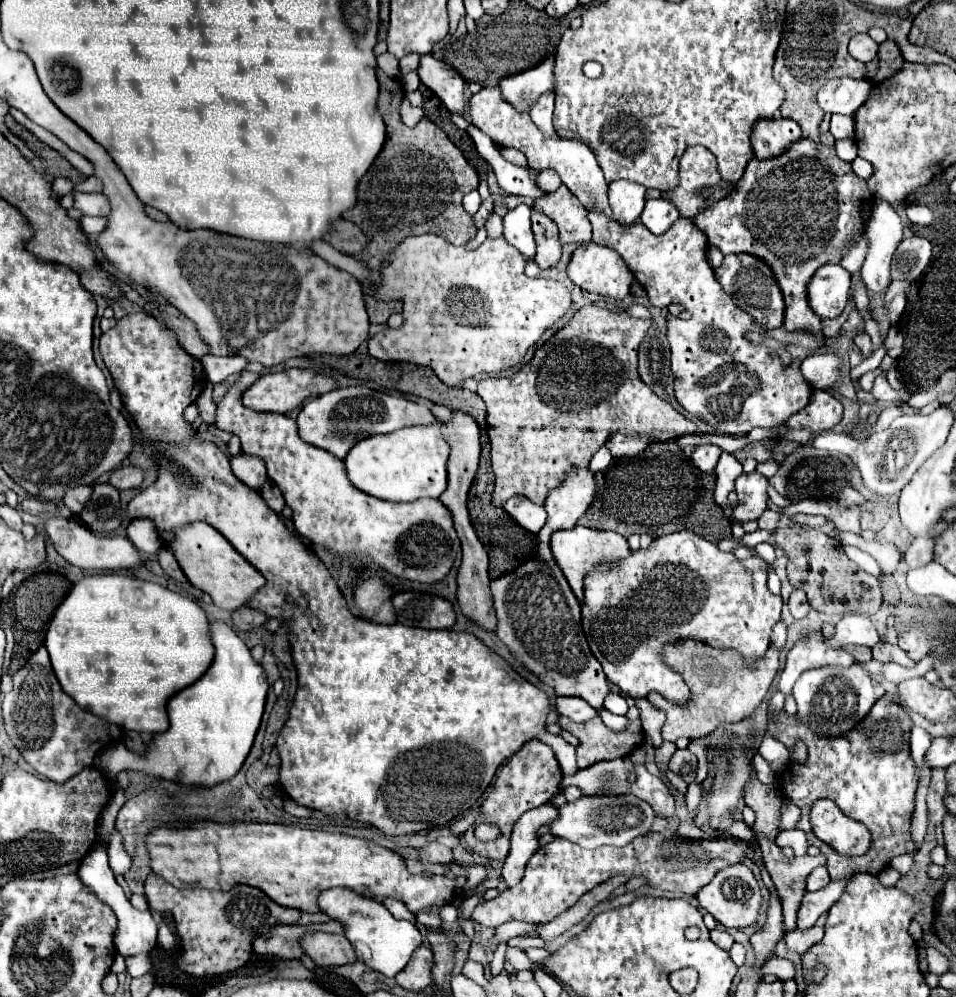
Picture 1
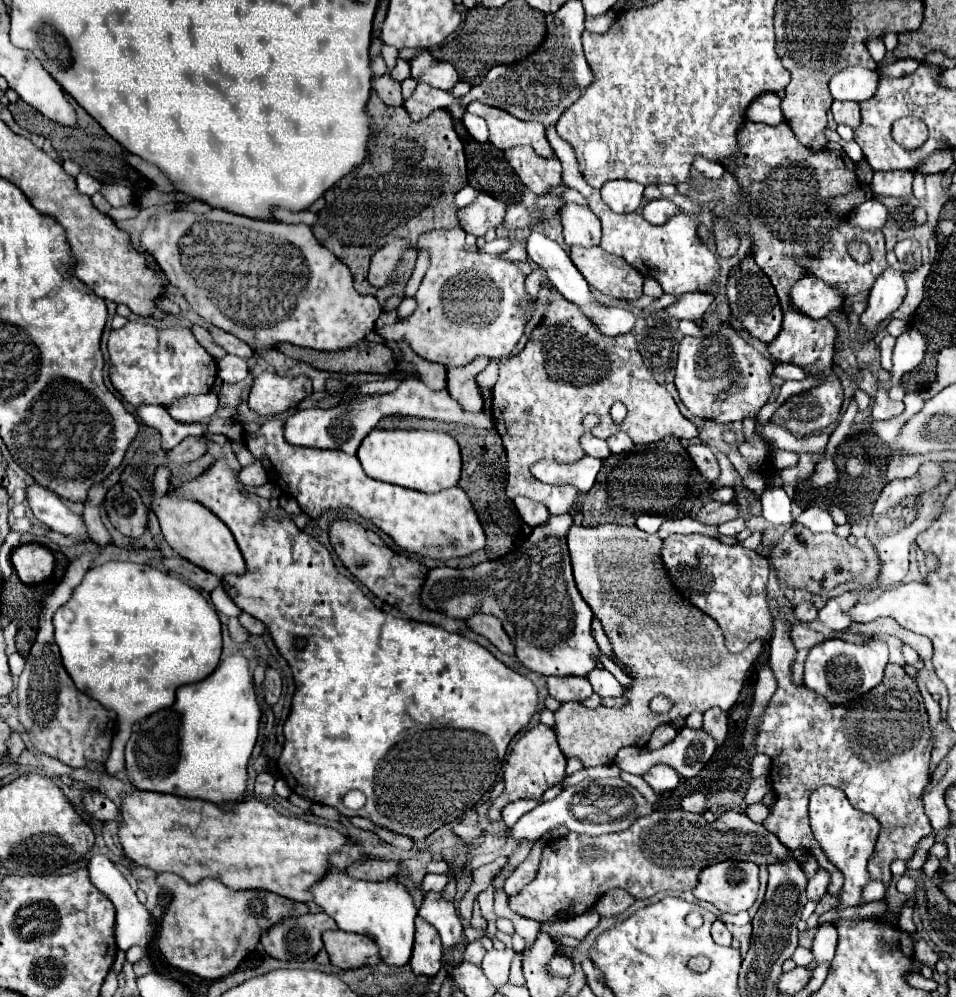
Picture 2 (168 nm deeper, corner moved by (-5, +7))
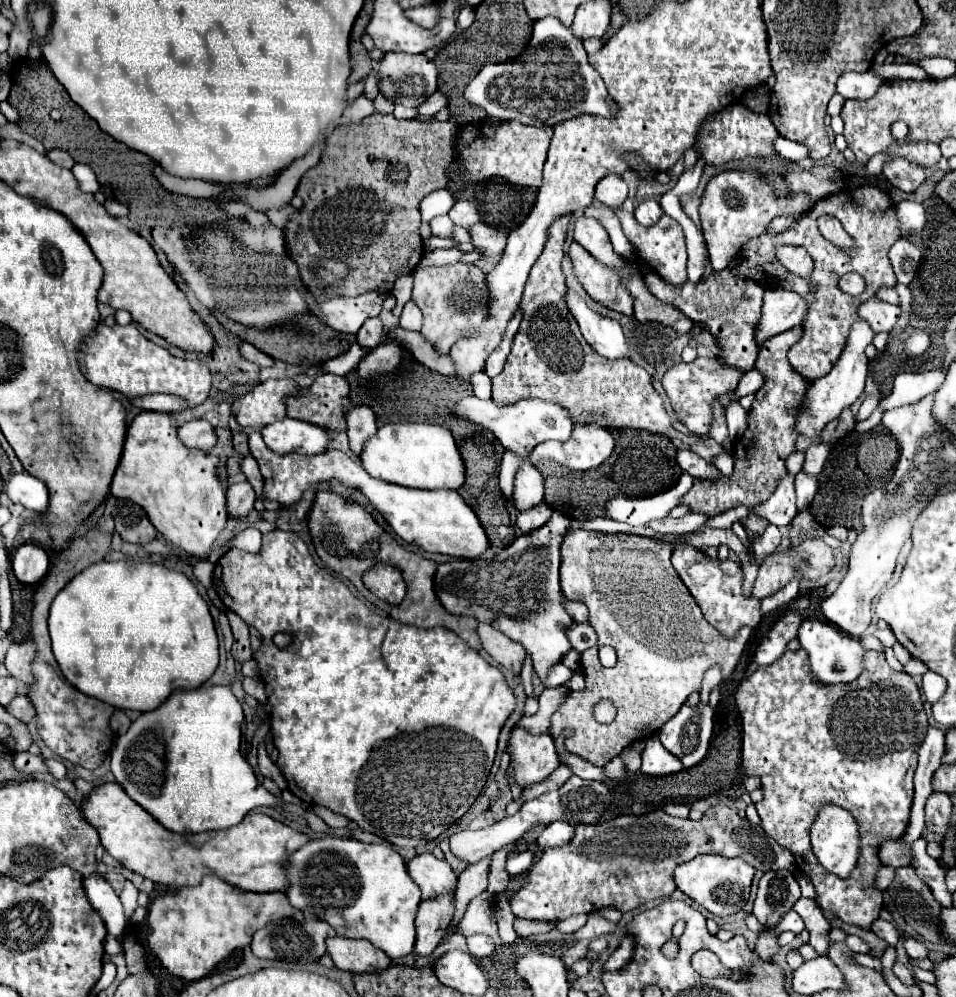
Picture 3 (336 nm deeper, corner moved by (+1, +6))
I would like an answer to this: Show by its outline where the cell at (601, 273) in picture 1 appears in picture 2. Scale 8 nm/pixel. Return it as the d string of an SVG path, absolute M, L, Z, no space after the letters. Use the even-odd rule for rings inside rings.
M572 246L570 258L586 282L602 294L618 300L636 300L642 296L644 278L624 258L612 256L600 246Z

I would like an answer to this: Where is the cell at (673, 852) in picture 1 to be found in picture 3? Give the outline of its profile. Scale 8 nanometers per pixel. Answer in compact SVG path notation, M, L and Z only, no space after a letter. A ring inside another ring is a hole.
M728 805L710 807L700 821L672 817L662 809L650 811L646 815L620 815L600 825L578 825L572 841L564 847L544 849L542 857L528 871L528 885L514 893L510 899L512 913L520 919L534 921L562 921L570 915L592 913L602 907L616 907L626 913L652 899L672 895L676 891L674 869L676 865L694 859L696 855L724 855L724 857L742 857L748 865L760 871L774 869L792 869L794 857L788 849L782 849L772 837L762 833L760 825L752 825L748 819L742 819L736 809Z

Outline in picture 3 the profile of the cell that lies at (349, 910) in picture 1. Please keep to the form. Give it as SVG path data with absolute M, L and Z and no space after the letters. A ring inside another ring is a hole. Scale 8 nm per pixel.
M324 837L312 839L306 847L298 849L292 859L296 859L290 867L292 887L286 891L290 903L300 911L310 911L316 917L328 921L336 935L350 939L368 939L372 945L382 949L392 961L406 957L414 949L414 917L420 905L418 887L414 887L404 859L390 847L384 845L368 845L358 839L342 839L342 837Z

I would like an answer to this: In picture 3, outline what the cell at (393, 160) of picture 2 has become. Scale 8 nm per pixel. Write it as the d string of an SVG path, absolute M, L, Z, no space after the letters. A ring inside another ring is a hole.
M372 113L362 121L338 127L328 137L320 163L304 173L296 189L304 207L296 211L286 225L286 245L290 247L290 255L298 261L305 287L318 299L332 295L356 297L376 289L390 293L400 275L412 273L424 255L424 243L420 237L420 201L428 193L448 187L446 169L456 157L456 143L458 125L454 121L398 121L392 113ZM318 261L344 261L348 265L348 273L336 285L320 291L314 277Z

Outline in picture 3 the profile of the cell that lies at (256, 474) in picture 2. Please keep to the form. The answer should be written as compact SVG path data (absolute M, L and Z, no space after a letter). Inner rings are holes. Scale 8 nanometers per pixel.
M248 481L244 483L236 483L230 485L226 491L226 507L228 507L228 515L230 517L242 517L246 515L256 501L256 493L252 489L252 485Z

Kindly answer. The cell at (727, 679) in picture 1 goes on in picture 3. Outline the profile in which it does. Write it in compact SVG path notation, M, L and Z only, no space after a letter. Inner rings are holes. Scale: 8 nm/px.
M568 531L560 545L560 579L562 593L570 601L582 601L590 611L590 625L598 635L598 643L582 653L582 667L586 677L584 691L572 691L570 697L560 705L552 715L550 735L560 739L566 729L572 731L570 737L564 737L564 745L570 753L582 757L588 763L604 767L610 759L620 755L622 749L630 747L636 741L646 739L648 735L658 733L658 729L670 721L684 701L702 689L704 673L720 665L724 681L732 675L738 659L750 639L752 629L746 627L738 637L726 641L702 615L694 597L688 593L686 585L674 571L670 563L672 545L658 543L650 537L626 535L626 533L600 533L600 531ZM602 645L612 645L618 653L618 663L614 667L602 667L598 661L598 649ZM600 701L612 701L616 707L616 717L612 723L602 725L594 719L594 705Z

